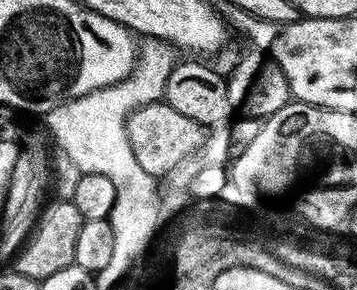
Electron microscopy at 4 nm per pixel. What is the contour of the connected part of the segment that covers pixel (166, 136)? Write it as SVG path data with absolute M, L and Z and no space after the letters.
M157 101L142 105L128 118L126 137L130 141L130 149L134 149L134 157L138 165L146 169L146 173L164 177L182 157L187 157L202 145L206 136L205 124L190 121L171 107L167 101Z

